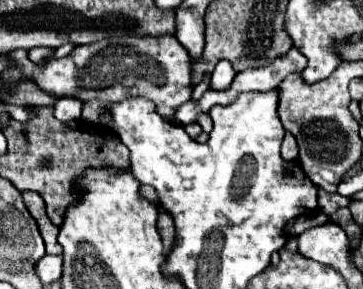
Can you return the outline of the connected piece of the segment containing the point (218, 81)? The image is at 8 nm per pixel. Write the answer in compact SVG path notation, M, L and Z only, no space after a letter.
M221 60L215 70L213 70L213 78L211 78L211 88L213 90L227 90L229 82L233 80L233 66L227 60Z

